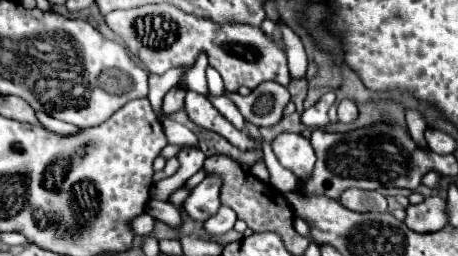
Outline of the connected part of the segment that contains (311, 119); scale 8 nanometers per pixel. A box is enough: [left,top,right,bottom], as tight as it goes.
[301,92,336,128]

